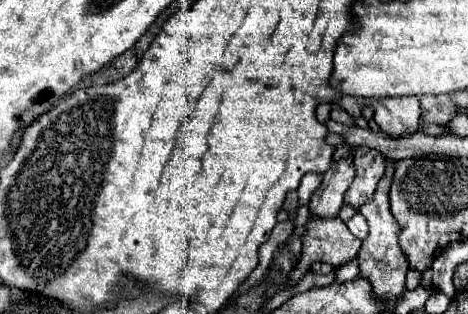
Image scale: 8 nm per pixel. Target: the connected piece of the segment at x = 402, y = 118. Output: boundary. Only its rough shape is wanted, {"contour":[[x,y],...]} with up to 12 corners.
{"contour":[[417,97],[371,101],[375,123],[389,137],[419,131]]}

